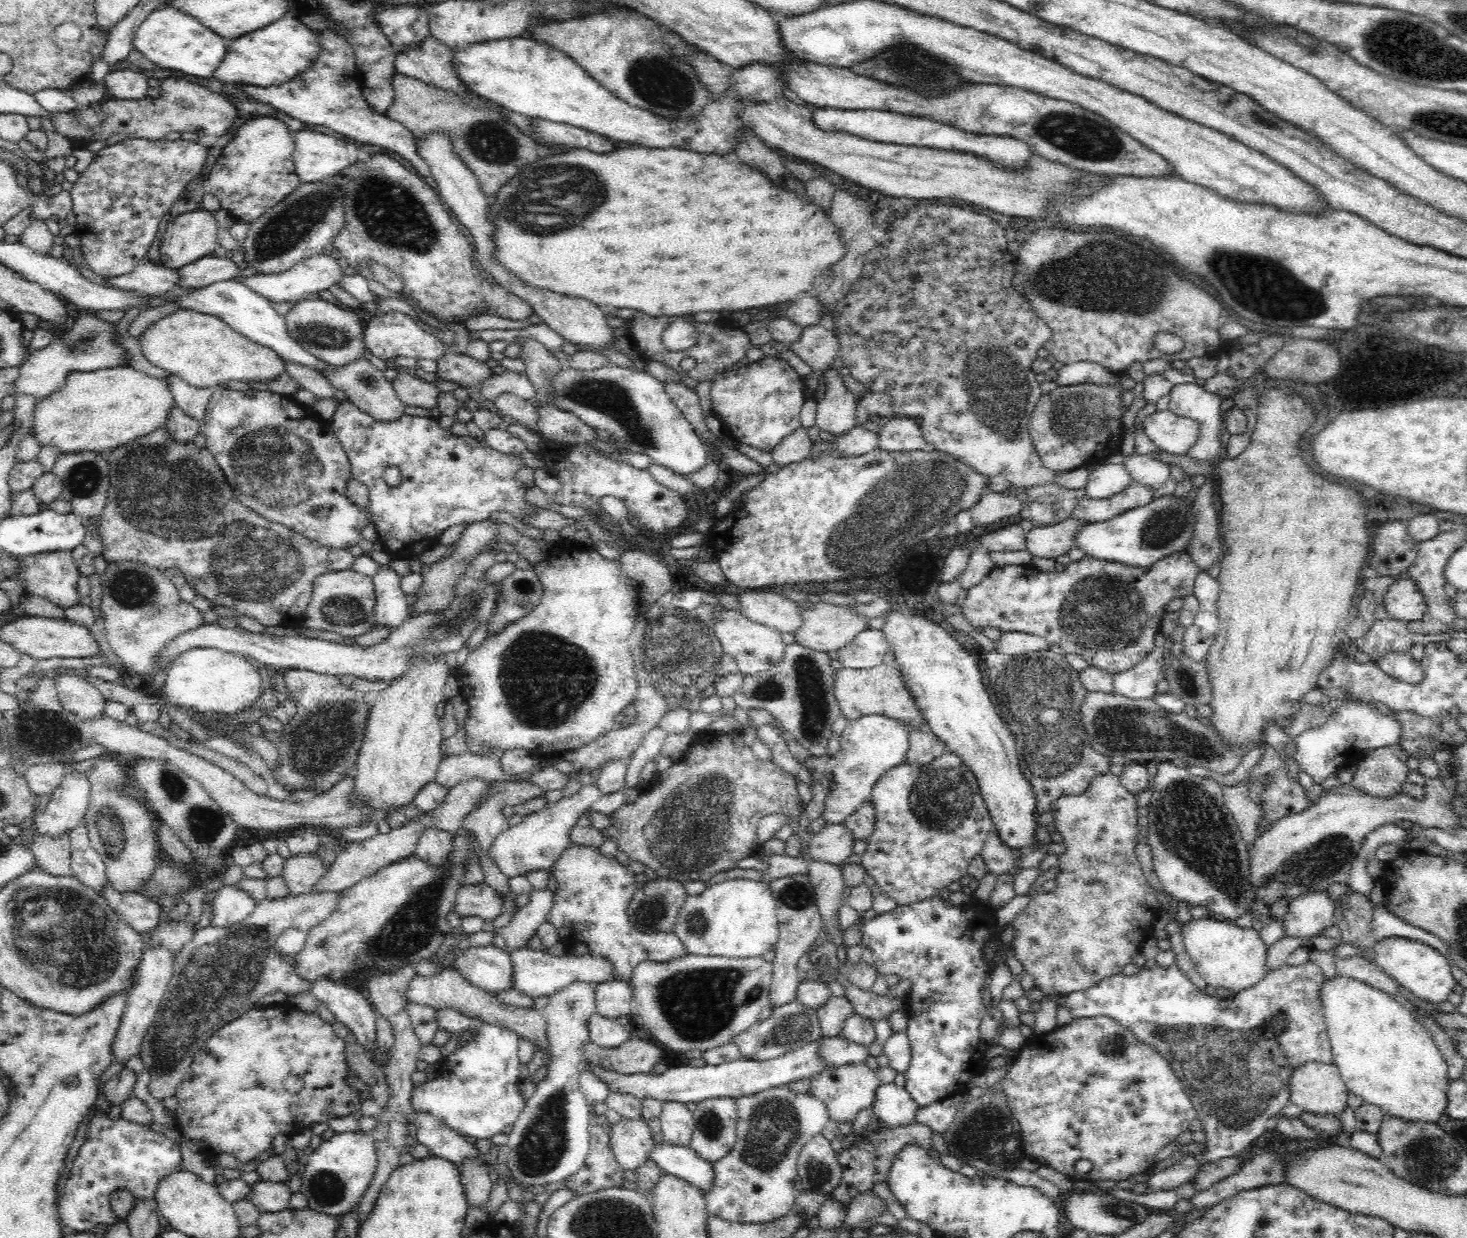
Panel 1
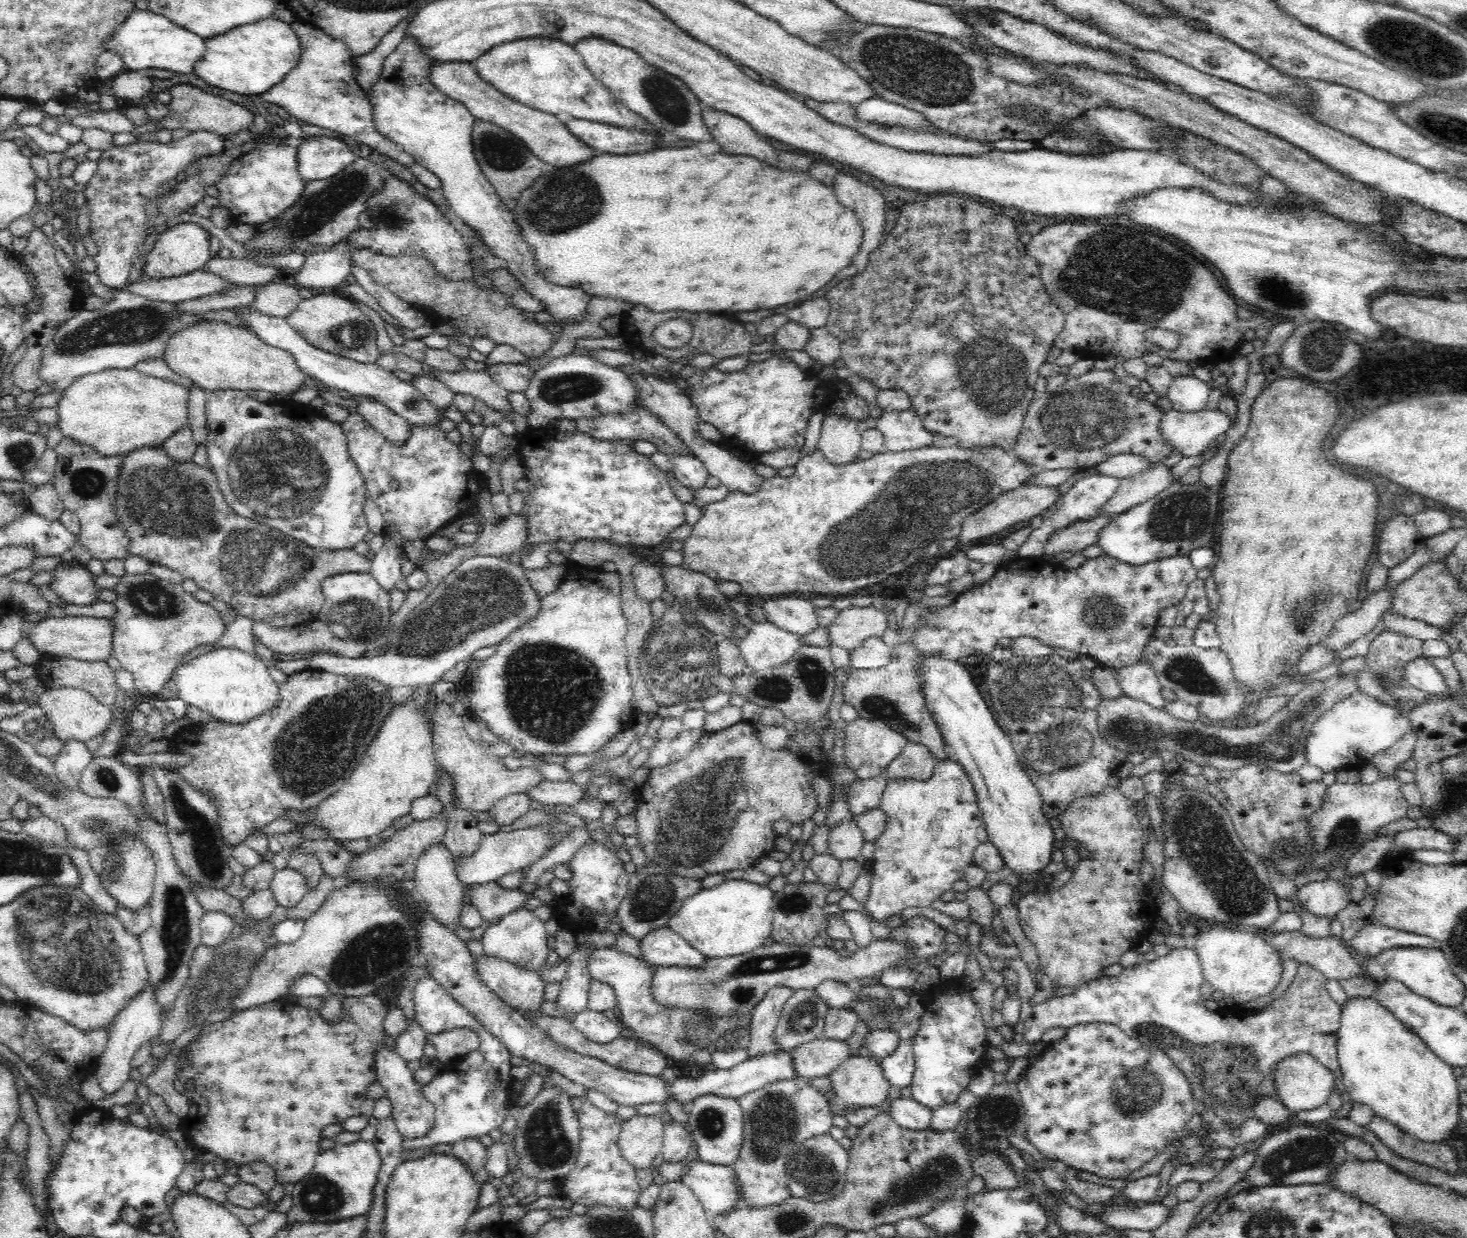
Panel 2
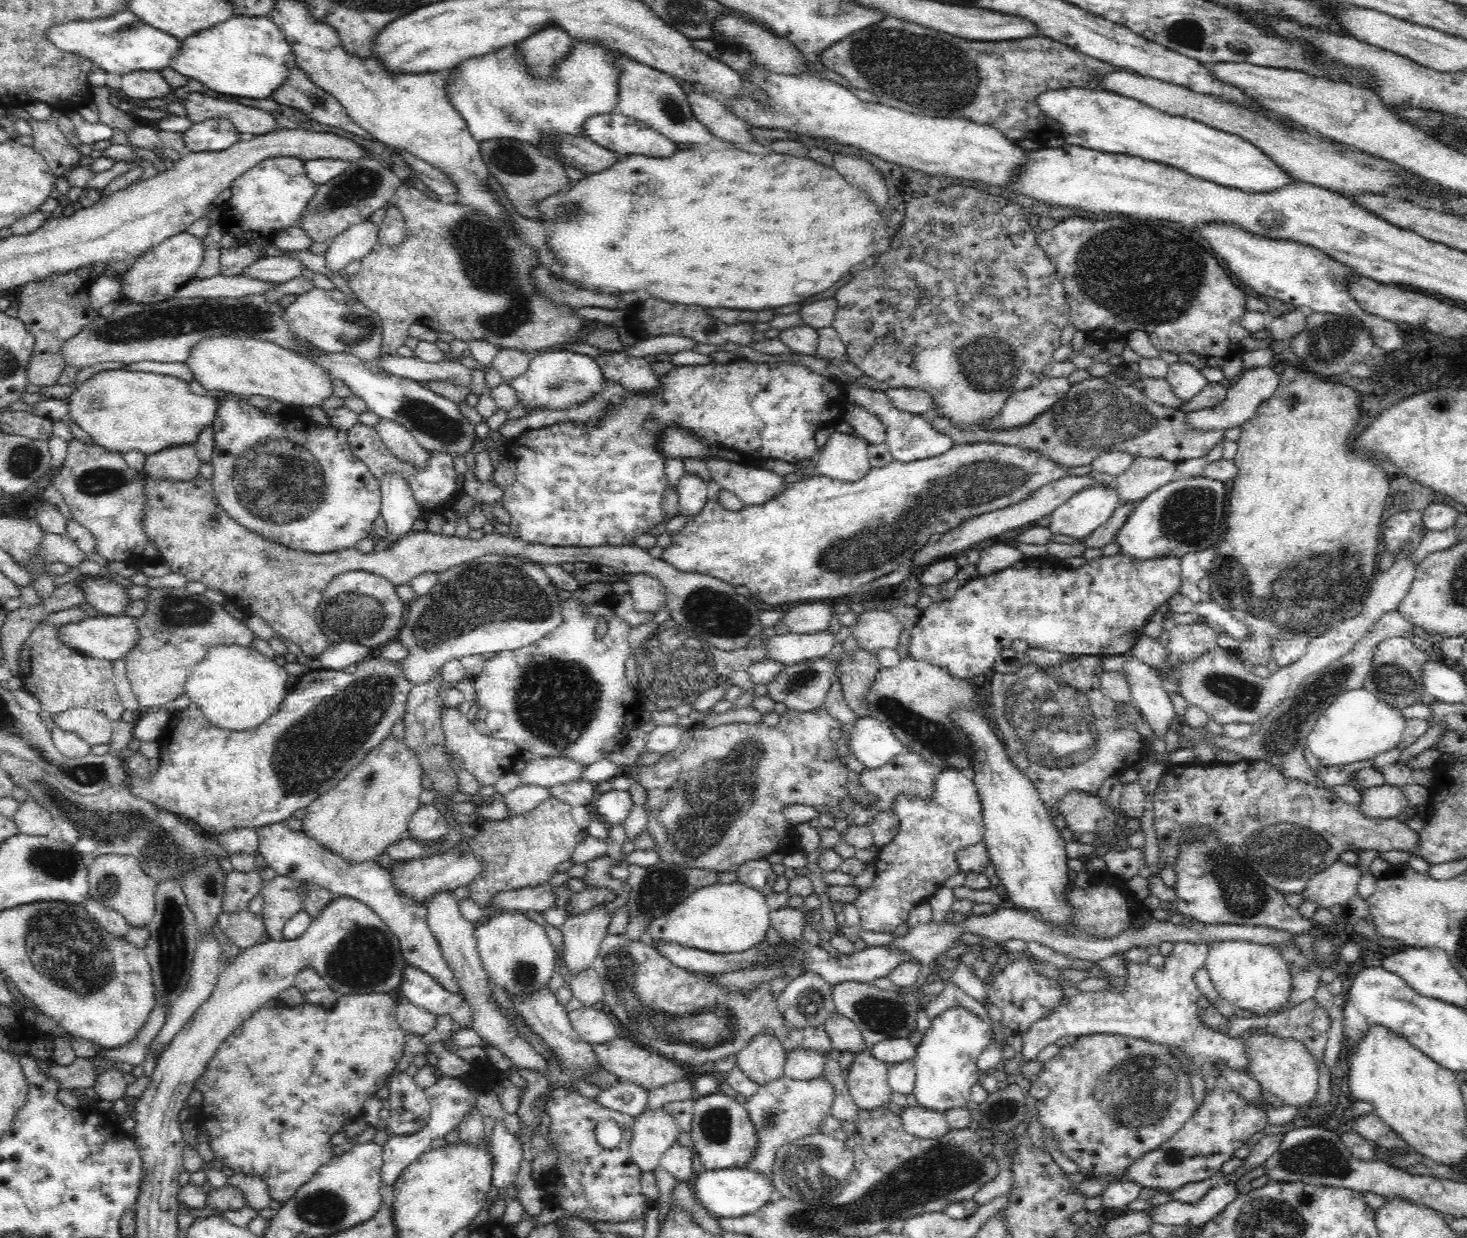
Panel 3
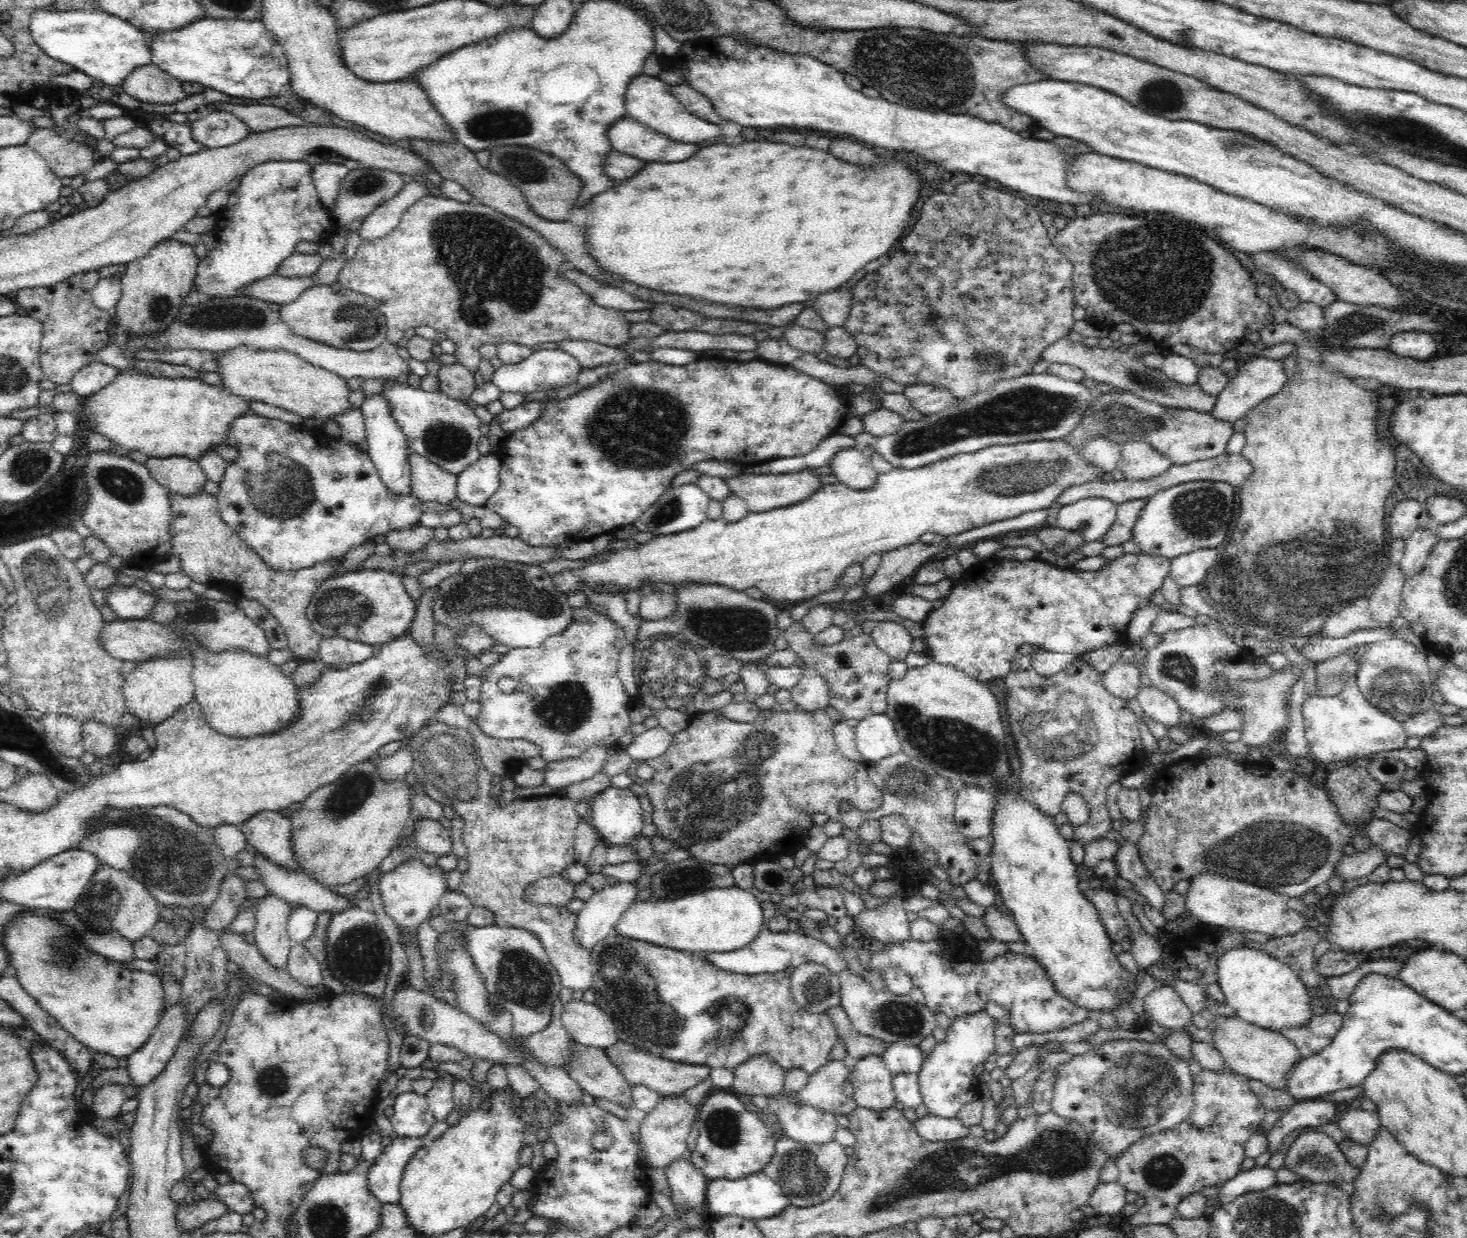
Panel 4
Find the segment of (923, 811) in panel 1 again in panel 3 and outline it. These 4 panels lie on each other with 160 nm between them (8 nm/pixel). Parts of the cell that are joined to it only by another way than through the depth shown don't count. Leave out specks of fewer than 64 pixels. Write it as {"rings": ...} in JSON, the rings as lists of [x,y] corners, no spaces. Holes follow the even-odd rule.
{"rings":[[[955,768],[940,769],[934,778],[934,792],[930,798],[920,798],[902,792],[892,798],[890,811],[896,813],[898,818],[898,833],[888,845],[879,848],[873,861],[873,867],[876,869],[873,882],[861,890],[853,903],[860,915],[859,927],[872,932],[891,933],[896,926],[906,923],[908,912],[912,911],[912,908],[927,902],[936,890],[944,887],[947,878],[962,872],[956,859],[958,852],[981,844],[985,832],[982,805],[970,774]]]}

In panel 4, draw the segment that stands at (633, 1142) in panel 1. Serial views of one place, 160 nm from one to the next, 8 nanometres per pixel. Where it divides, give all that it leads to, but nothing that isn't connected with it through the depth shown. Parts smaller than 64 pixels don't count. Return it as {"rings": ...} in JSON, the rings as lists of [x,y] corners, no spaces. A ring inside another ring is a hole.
{"rings":[[[686,1094],[663,1096],[654,1109],[646,1114],[639,1126],[638,1148],[644,1154],[641,1164],[644,1168],[666,1168],[674,1158],[680,1158],[686,1150],[686,1137],[690,1124],[696,1119],[698,1107],[694,1107]]]}

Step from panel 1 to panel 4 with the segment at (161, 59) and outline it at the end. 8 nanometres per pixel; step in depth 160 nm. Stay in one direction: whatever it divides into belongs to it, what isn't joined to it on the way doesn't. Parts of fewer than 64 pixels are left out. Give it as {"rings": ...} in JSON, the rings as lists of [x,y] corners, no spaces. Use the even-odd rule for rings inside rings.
{"rings":[[[36,10],[31,14],[29,27],[36,44],[50,58],[70,64],[108,86],[121,85],[135,68],[153,64],[150,34],[103,11]]]}

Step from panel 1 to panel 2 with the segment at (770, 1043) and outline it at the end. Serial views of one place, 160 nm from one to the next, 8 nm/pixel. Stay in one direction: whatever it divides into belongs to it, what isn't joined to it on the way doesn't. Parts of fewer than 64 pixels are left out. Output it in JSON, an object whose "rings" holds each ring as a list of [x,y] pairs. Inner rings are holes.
{"rings":[[[812,989],[795,990],[792,998],[783,1006],[772,1032],[778,1050],[791,1051],[822,1038],[828,1008]]]}

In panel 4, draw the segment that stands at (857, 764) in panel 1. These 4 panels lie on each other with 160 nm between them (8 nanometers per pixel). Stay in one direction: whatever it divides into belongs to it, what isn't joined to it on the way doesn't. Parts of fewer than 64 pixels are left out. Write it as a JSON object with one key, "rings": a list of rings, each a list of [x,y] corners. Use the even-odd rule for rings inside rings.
{"rings":[[[884,713],[859,720],[855,726],[855,741],[857,749],[867,762],[878,763],[883,758],[902,751],[894,723]]]}

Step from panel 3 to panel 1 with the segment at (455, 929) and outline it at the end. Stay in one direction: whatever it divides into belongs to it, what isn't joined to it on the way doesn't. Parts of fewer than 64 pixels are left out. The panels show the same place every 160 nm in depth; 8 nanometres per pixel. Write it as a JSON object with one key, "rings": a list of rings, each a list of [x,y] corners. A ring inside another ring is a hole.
{"rings":[[[425,829],[418,838],[415,854],[418,859],[440,867],[453,850],[452,840],[453,836],[444,830]]]}

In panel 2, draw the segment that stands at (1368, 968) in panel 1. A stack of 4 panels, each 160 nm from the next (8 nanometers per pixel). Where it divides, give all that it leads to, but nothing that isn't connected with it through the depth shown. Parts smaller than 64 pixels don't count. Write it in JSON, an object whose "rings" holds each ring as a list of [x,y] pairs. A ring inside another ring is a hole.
{"rings":[[[1257,930],[1261,937],[1271,944],[1277,952],[1280,952],[1279,958],[1281,961],[1287,959],[1296,960],[1298,964],[1307,963],[1314,967],[1314,969],[1320,971],[1328,979],[1334,980],[1350,980],[1353,976],[1367,976],[1367,972],[1356,962],[1354,955],[1348,945],[1336,939],[1336,937],[1326,938],[1310,938],[1302,931],[1296,931],[1293,933],[1280,933],[1277,935],[1266,935],[1261,933],[1261,930]]]}

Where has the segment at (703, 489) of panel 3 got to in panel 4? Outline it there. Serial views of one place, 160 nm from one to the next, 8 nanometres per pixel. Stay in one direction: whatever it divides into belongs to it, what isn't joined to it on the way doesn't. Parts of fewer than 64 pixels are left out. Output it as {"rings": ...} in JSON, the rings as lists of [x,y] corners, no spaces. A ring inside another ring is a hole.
{"rings":[[[682,484],[669,488],[634,523],[639,532],[667,535],[692,530],[700,526],[706,517],[710,498],[694,484]]]}

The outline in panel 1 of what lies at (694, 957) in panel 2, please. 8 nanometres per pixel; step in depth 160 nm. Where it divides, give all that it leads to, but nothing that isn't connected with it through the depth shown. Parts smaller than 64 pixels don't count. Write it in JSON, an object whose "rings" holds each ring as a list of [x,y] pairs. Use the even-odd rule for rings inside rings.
{"rings":[[[572,846],[560,856],[551,873],[557,880],[558,889],[555,892],[554,906],[544,921],[554,926],[558,942],[566,944],[571,950],[582,950],[593,958],[608,960],[615,973],[613,981],[628,983],[634,968],[640,962],[669,962],[687,955],[680,939],[673,932],[646,934],[634,928],[627,916],[627,908],[640,886],[636,882],[635,873],[619,864],[616,858],[605,858],[593,846]]]}

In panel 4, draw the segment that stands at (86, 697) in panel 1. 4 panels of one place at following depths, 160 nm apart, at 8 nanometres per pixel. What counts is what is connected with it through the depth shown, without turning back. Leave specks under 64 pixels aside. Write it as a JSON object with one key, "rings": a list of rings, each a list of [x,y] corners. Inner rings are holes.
{"rings":[[[86,720],[82,722],[82,744],[86,752],[92,752],[97,757],[107,757],[117,747],[118,735],[114,727],[106,726],[95,720]]]}

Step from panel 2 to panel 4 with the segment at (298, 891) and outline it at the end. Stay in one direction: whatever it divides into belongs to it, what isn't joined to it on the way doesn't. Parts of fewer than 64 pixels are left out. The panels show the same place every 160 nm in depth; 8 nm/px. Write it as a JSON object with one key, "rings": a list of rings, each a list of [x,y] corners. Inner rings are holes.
{"rings":[[[272,893],[258,900],[253,934],[255,945],[272,967],[287,967],[292,940],[287,933],[287,922],[292,912],[290,903]]]}

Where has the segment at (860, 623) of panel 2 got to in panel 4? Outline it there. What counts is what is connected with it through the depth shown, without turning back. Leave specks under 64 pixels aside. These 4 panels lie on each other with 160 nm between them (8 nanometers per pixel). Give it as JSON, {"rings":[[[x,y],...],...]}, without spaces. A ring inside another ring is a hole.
{"rings":[[[888,620],[877,622],[868,635],[876,648],[888,654],[890,660],[904,660],[910,652],[913,637],[905,627],[897,622]]]}

